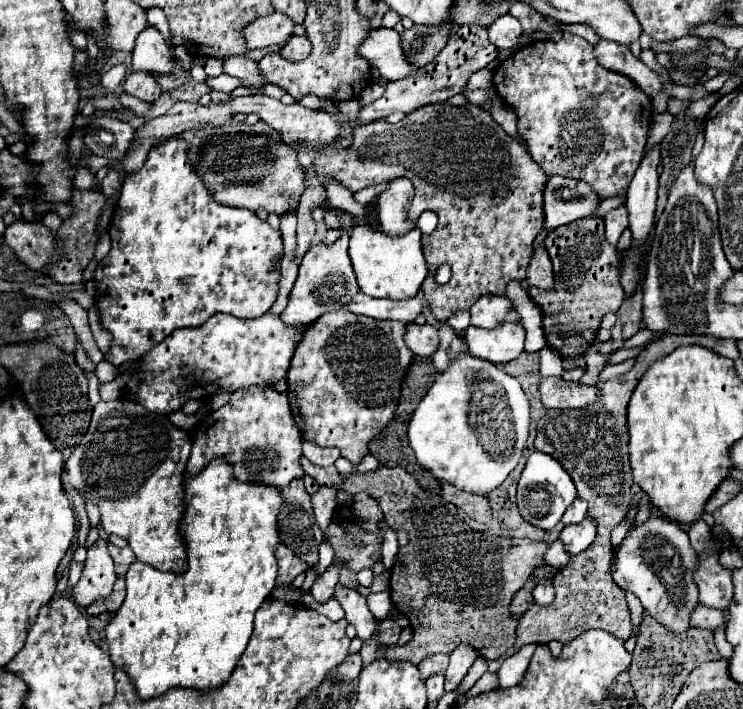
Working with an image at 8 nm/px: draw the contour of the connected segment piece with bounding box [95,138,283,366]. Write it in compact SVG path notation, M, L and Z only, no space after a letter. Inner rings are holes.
M165 140L161 144L157 144L149 156L147 162L143 164L143 168L135 174L129 174L123 182L121 188L121 196L119 202L115 206L115 216L111 218L109 224L109 236L111 236L111 252L107 256L105 262L99 264L97 272L95 272L95 302L97 308L101 310L101 324L113 334L113 342L111 342L111 352L109 356L105 356L105 360L109 360L111 364L119 366L127 360L137 360L143 354L147 354L155 344L163 342L173 330L183 328L183 326L201 326L203 322L207 322L213 314L217 312L225 312L237 318L259 318L263 316L271 304L277 298L277 280L279 280L279 270L273 268L273 262L281 256L283 252L283 242L281 242L281 232L273 230L265 220L259 220L257 214L253 214L251 210L241 210L241 208L229 208L229 206L221 206L217 204L211 194L207 192L203 180L199 180L199 176L195 174L195 170L191 168L191 162L187 160L187 148L189 144L183 140Z

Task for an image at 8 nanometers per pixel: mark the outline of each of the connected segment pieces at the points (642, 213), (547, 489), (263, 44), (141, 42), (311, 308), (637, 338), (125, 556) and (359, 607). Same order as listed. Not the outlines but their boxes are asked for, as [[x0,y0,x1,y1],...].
[[627,144,661,244],[517,450,577,530],[243,12,297,50],[133,24,173,74],[281,234,359,326],[623,328,655,348],[107,542,135,576],[333,584,377,642]]

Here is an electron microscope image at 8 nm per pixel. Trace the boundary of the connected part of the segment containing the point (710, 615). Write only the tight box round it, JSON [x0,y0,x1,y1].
[691,606,727,632]

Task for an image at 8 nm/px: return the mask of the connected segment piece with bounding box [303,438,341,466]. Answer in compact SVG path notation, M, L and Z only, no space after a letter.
M303 438L303 454L317 466L331 466L341 456L337 448L321 448L317 444L311 444Z

